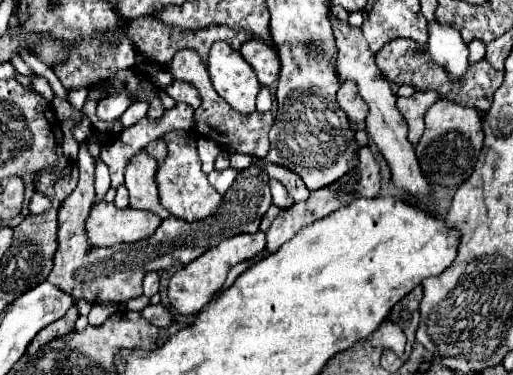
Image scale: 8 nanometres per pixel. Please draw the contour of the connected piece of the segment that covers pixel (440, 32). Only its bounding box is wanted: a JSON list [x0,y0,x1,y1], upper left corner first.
[428,22,468,80]

